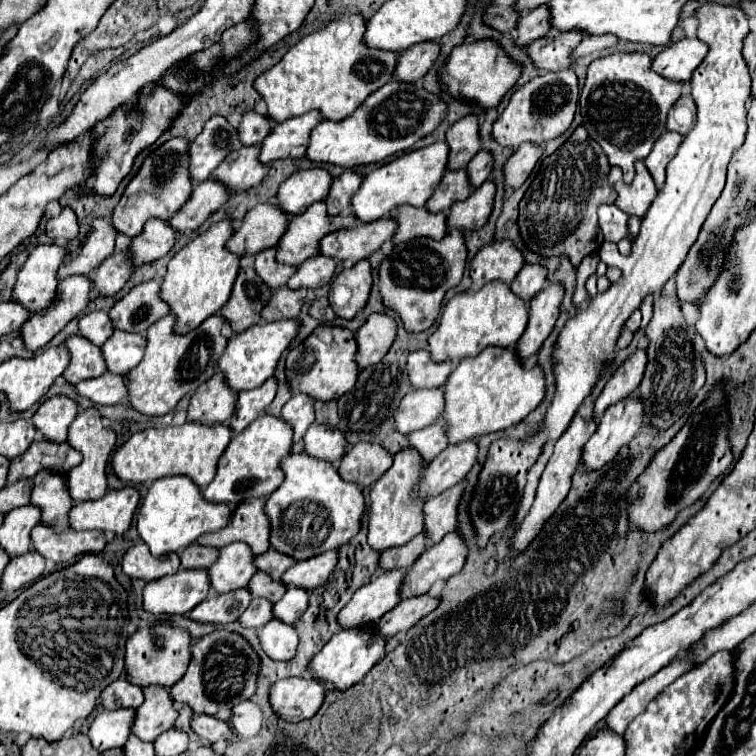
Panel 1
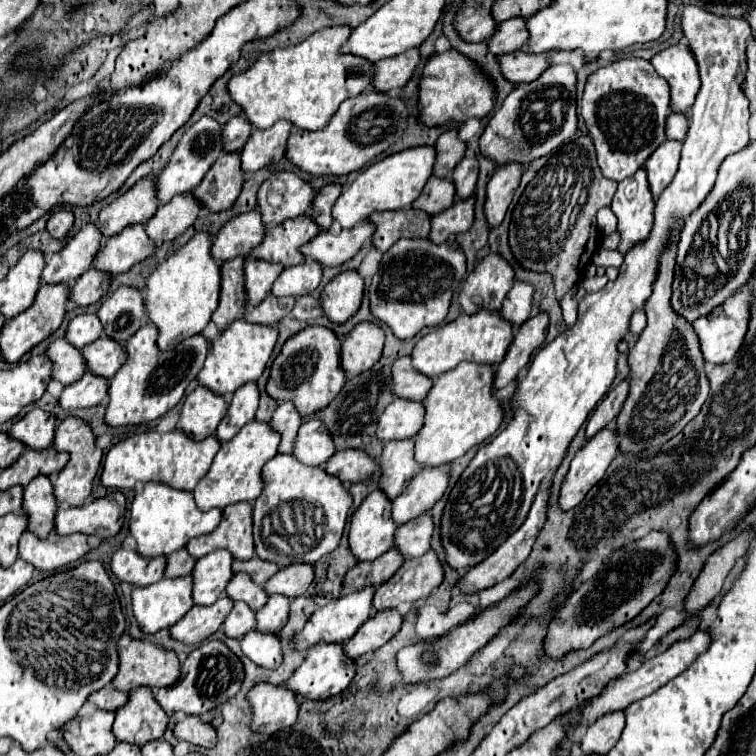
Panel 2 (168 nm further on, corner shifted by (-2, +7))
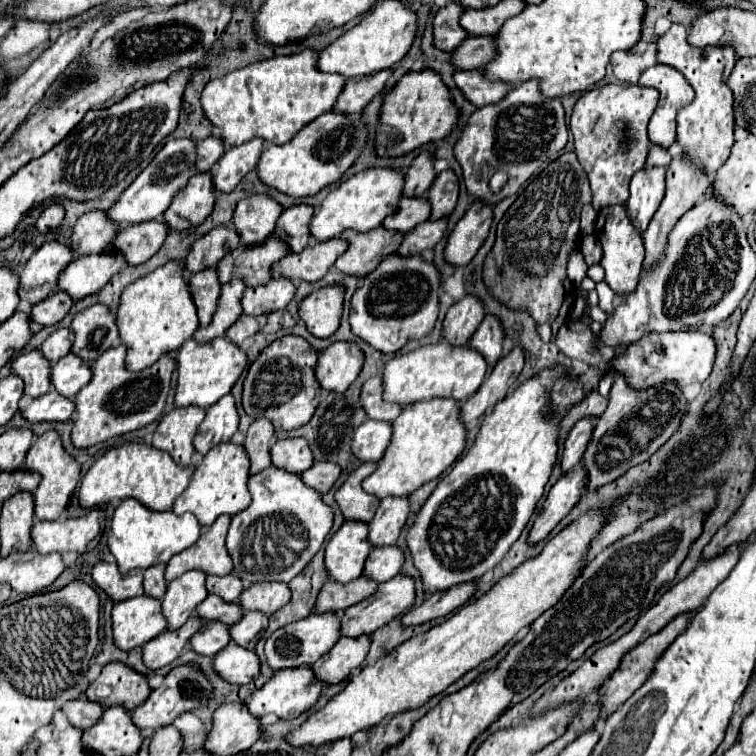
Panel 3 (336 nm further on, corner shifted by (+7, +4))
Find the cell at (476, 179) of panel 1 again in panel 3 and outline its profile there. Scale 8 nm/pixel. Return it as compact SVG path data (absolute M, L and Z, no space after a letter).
M446 169L442 171L432 187L426 193L426 199L432 207L432 215L430 219L442 219L442 217L450 217L456 199L458 199L458 177L454 175L454 171Z

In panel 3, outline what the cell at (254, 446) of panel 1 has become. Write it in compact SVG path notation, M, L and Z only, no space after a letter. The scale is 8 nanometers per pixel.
M220 443L220 445L212 447L202 457L202 463L194 469L188 489L176 497L172 511L176 515L184 515L186 511L192 513L198 519L200 527L210 527L216 521L216 517L220 517L220 515L234 517L236 513L244 511L250 505L250 493L246 487L248 469L250 469L250 461L248 461L242 445Z

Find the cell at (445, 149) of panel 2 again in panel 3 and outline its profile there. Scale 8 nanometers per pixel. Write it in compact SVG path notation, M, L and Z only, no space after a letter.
M420 153L412 165L404 173L404 189L406 197L426 197L426 189L434 183L434 169L430 153Z

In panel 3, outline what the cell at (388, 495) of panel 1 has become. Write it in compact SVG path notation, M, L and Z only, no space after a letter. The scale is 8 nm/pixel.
M344 521L326 545L324 567L334 581L350 583L362 575L370 549L368 527L358 521Z

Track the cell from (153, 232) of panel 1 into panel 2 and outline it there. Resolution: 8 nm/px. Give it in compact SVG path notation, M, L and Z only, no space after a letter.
M135 224L135 226L127 226L127 230L123 230L121 234L107 238L93 266L109 274L121 274L127 272L137 262L141 262L143 258L151 256L153 252L155 252L155 244L151 242L151 238L147 238L143 224Z

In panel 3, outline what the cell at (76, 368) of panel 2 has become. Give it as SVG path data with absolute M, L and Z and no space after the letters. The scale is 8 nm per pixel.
M30 351L12 361L12 375L24 381L24 395L40 397L50 389L50 367L40 351Z

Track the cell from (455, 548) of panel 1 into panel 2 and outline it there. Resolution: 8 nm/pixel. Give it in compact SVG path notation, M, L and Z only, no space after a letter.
M435 550L419 558L407 558L393 578L379 584L373 604L375 610L397 608L401 602L415 602L429 596L429 592L443 582L445 566Z

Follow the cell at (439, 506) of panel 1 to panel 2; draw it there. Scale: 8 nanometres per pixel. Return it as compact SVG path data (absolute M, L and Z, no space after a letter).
M429 512L419 514L419 518L415 518L415 522L405 522L403 526L397 528L395 546L405 556L423 556L431 548L433 530L435 530L433 516Z

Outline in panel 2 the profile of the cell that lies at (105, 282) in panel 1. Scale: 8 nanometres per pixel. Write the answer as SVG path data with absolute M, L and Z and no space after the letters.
M91 268L89 272L77 278L75 286L71 286L71 300L75 300L79 306L95 304L107 292L109 282L111 282L109 274Z

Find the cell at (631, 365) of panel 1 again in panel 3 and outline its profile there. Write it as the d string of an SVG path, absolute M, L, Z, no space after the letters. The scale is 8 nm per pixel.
M584 417L580 419L572 431L568 433L566 441L564 441L564 451L562 451L562 461L560 461L560 469L562 473L568 473L570 469L574 469L580 461L582 461L582 455L586 451L586 443L590 441L590 435L592 435L592 429L594 429L594 419L590 417Z

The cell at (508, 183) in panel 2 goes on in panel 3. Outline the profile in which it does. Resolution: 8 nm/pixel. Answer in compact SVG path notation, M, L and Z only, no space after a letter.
M472 203L466 215L458 221L454 231L448 237L444 259L452 267L464 267L472 261L492 223L492 209L486 209L482 203Z

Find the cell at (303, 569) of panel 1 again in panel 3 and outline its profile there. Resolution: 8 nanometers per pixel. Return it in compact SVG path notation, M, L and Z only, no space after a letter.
M256 583L244 589L244 593L238 599L238 605L244 613L260 611L264 615L272 615L288 601L290 601L290 589L286 583Z

